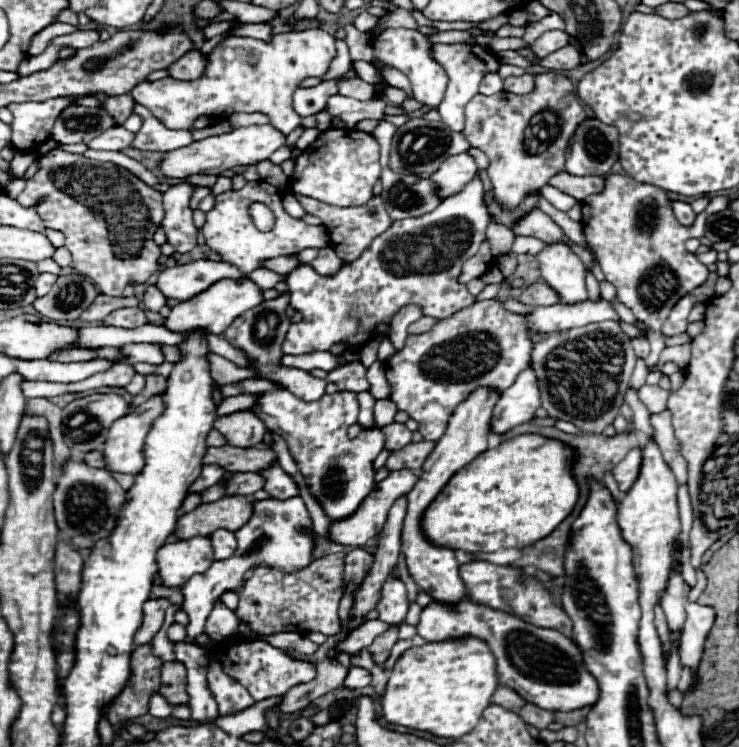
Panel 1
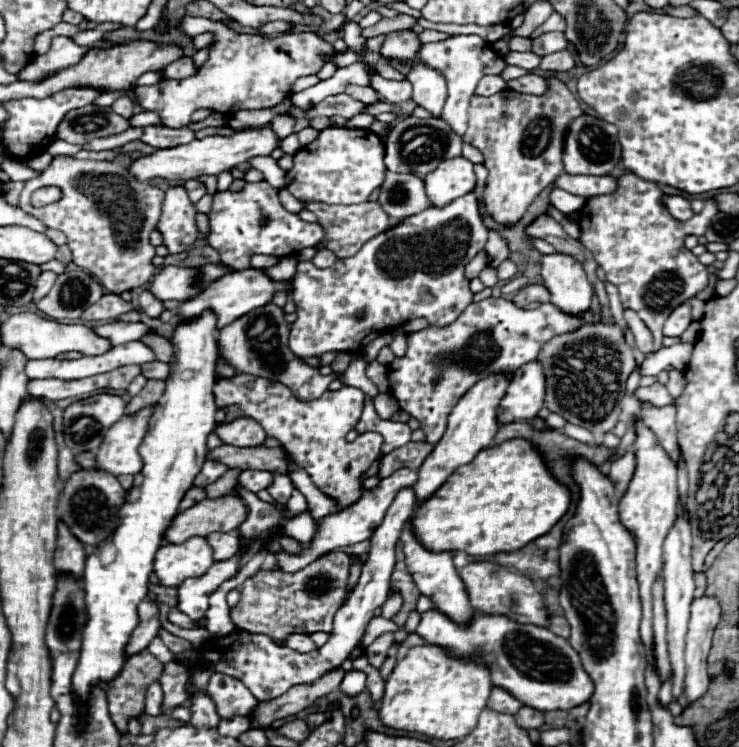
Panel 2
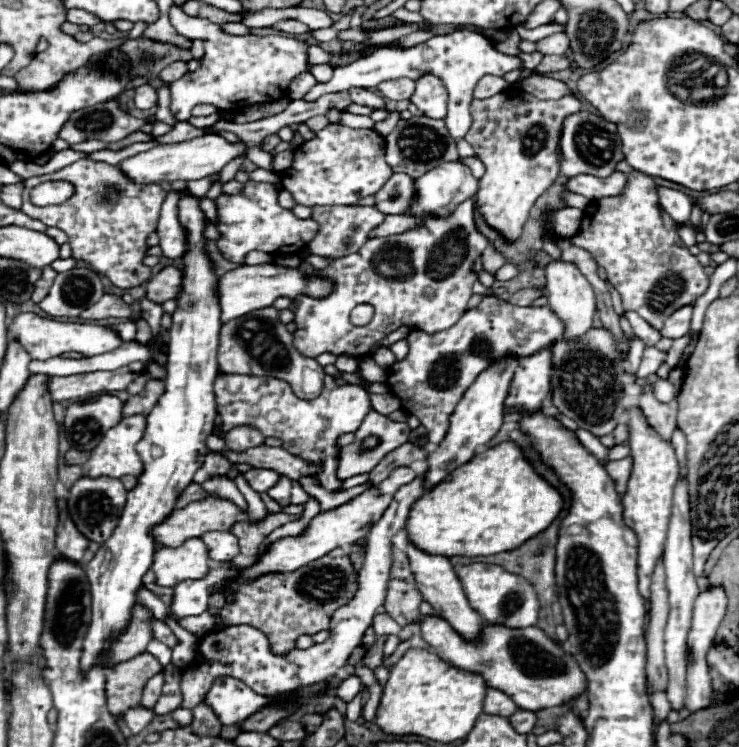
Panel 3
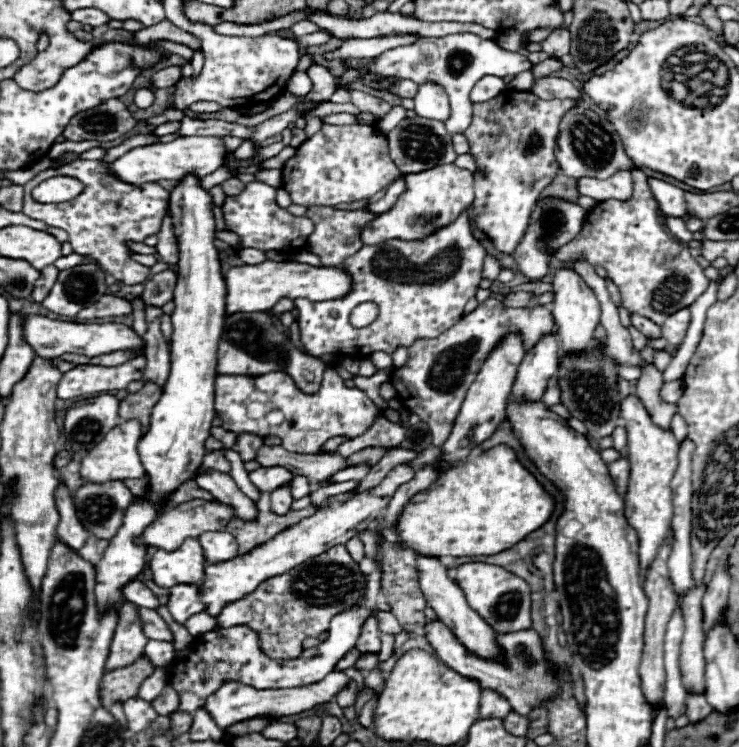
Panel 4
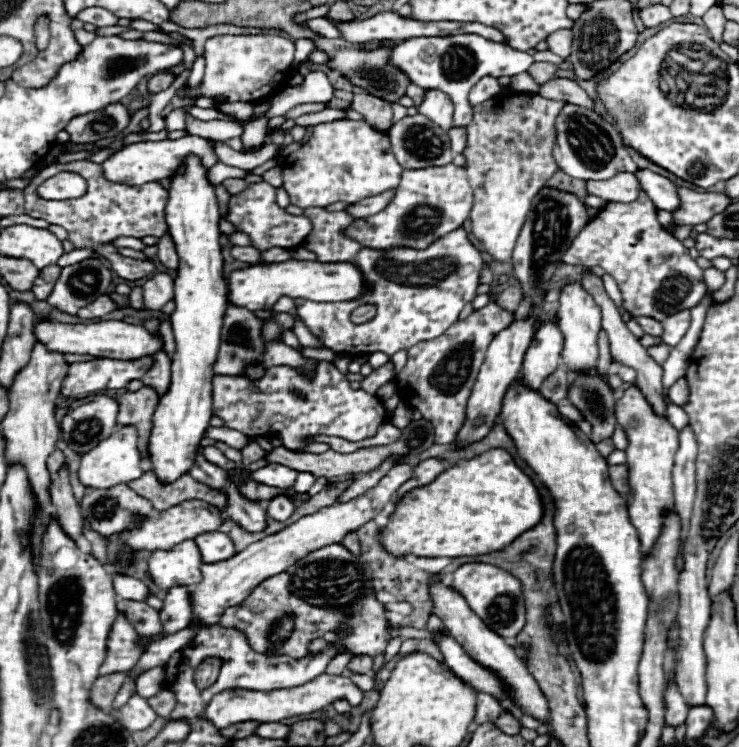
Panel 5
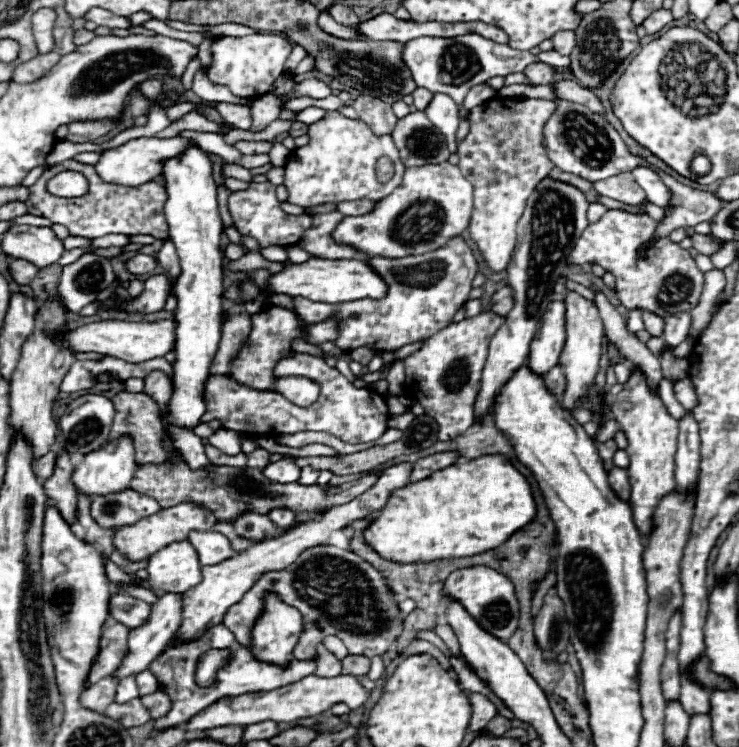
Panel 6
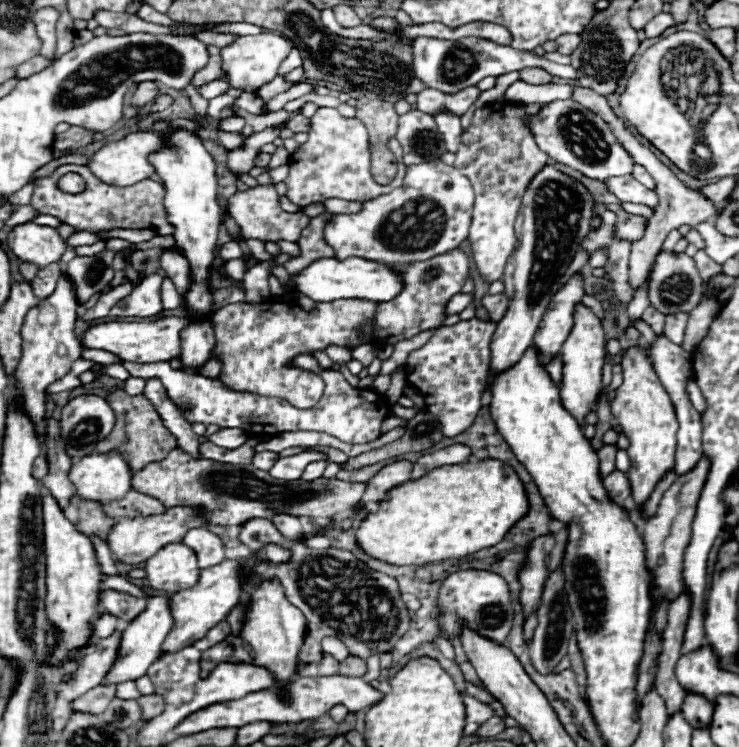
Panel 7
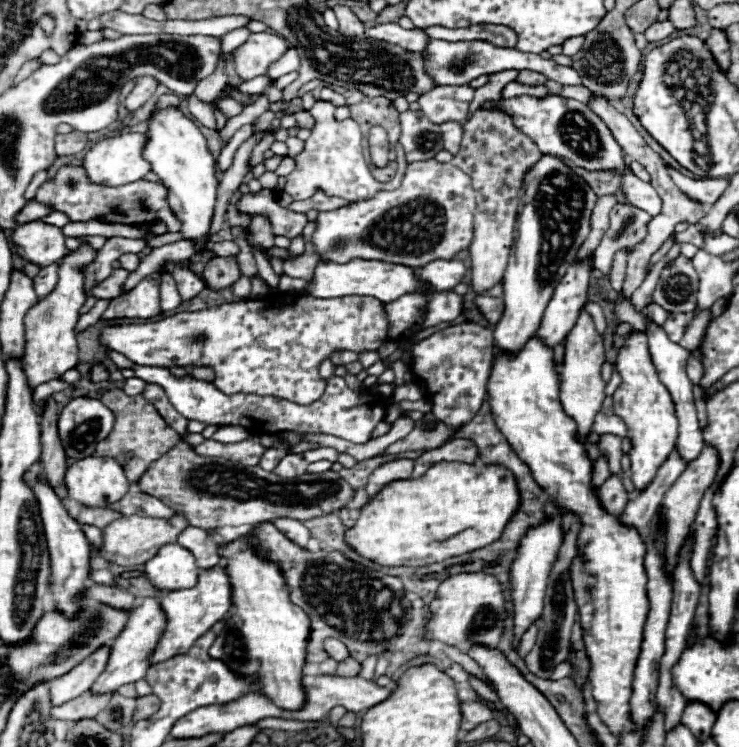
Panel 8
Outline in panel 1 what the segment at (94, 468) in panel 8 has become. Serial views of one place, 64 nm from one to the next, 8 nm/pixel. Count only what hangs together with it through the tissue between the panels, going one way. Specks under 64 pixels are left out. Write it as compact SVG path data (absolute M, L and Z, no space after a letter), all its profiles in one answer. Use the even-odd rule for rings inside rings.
M158 394L158 396L152 396L150 400L146 400L146 404L138 406L136 410L132 410L128 416L122 416L122 420L116 420L112 426L110 426L110 432L108 432L108 438L106 438L106 444L102 448L102 452L106 454L106 462L108 462L108 470L112 472L122 472L122 474L140 474L142 468L144 468L144 442L146 442L146 436L154 424L154 420L164 412L164 400L162 400L164 394Z

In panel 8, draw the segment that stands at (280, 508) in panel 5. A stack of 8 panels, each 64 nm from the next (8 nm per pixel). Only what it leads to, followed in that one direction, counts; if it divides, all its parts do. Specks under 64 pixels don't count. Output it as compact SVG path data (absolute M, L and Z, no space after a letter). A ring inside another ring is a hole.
M278 518L278 520L274 520L274 526L276 526L288 540L292 540L294 544L306 548L308 538L310 538L310 532L308 532L308 528L306 528L300 520L294 520L294 518Z

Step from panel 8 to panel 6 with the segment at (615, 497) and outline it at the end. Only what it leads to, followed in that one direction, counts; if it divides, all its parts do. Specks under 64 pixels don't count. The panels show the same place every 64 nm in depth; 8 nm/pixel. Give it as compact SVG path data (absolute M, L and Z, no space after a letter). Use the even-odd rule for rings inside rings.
M612 468L608 472L608 482L612 486L612 490L616 492L618 498L628 500L630 498L630 484L628 484L628 472L624 468Z

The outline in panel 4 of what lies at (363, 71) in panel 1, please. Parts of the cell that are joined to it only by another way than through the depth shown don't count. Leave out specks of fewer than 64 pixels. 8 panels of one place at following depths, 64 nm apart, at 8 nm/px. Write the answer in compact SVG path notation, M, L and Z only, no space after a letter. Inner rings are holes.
M398 80L394 84L394 96L398 98L414 98L418 92L418 84L410 82L410 80Z

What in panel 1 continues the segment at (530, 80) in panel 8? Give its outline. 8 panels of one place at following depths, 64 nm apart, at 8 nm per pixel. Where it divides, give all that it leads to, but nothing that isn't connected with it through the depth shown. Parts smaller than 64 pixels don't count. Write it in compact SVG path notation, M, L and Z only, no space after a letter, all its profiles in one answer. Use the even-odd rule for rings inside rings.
M568 44L566 48L560 48L558 52L552 52L550 56L546 56L540 66L544 68L552 68L552 70L572 70L576 66L580 66L584 62L582 52L578 50L576 44Z

